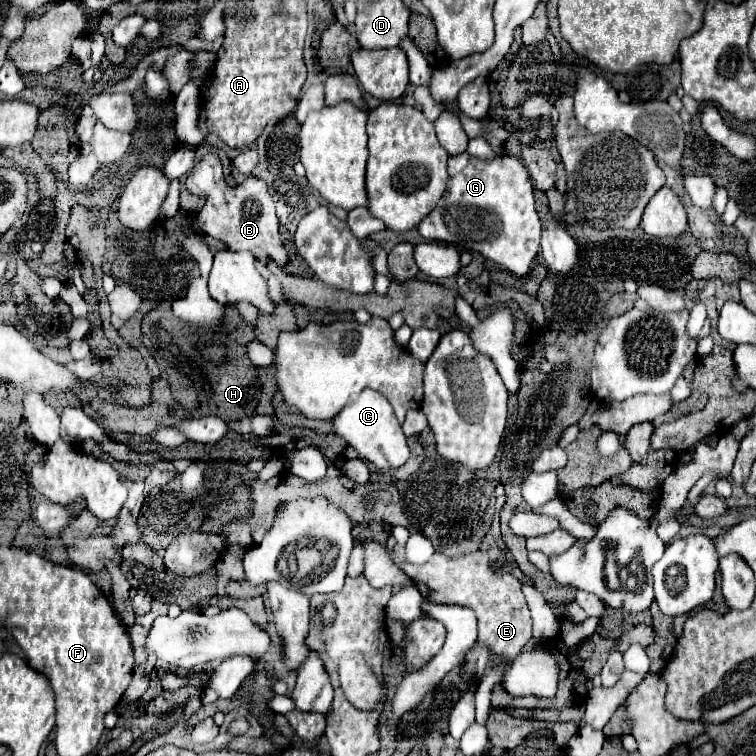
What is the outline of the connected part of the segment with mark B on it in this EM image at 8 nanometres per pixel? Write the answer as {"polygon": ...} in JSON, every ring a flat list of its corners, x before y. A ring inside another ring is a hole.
{"polygon":[[210,152,202,156,196,170,188,174,186,188,196,196,206,198,204,208,196,212,196,228,200,232,226,242,234,252,252,252,260,262,274,260,280,266,288,262,288,252,284,250,284,244,278,234,276,208,264,180,256,176,248,176,242,184,230,188,224,182,220,158]]}

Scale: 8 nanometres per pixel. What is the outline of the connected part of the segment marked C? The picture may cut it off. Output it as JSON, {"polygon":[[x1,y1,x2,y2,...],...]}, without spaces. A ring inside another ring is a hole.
{"polygon":[[362,390,352,402,348,402,332,420,334,434,344,438,348,446,352,446,362,460,370,462,380,472,396,470,408,460,408,444,402,432,400,422,396,420,390,402,376,390]]}

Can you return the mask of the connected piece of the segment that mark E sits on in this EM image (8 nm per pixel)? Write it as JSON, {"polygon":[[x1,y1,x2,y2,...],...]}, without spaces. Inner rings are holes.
{"polygon":[[392,552,390,556,406,572,406,576,418,586,418,590,426,600,436,604,466,606,474,610,478,618,478,642,486,644,488,650,498,658,502,656,502,660,512,662,522,652,522,648,534,638,530,610,522,594,522,582,512,574,494,572,490,568,486,554,474,552,460,558,434,554,422,566,408,564,402,556,396,556]]}

